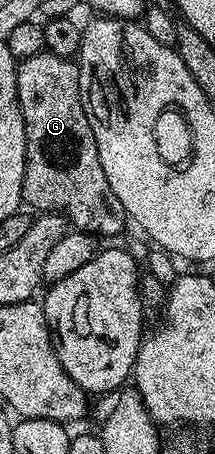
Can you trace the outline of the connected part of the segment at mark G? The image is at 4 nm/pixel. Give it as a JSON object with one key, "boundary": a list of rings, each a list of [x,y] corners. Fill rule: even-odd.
{"boundary":[[[46,51],[18,62],[17,91],[19,105],[23,108],[23,122],[27,136],[27,158],[23,180],[23,200],[35,211],[58,211],[76,230],[90,233],[96,238],[115,237],[126,225],[128,218],[118,203],[113,203],[111,188],[105,179],[101,159],[97,155],[97,143],[89,127],[89,119],[83,110],[79,94],[79,67],[72,58],[53,55]]]}

